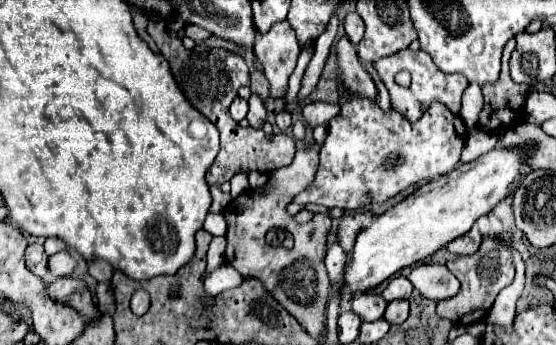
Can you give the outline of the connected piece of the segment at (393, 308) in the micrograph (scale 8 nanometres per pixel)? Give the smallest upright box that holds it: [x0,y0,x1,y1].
[383,301,409,325]

